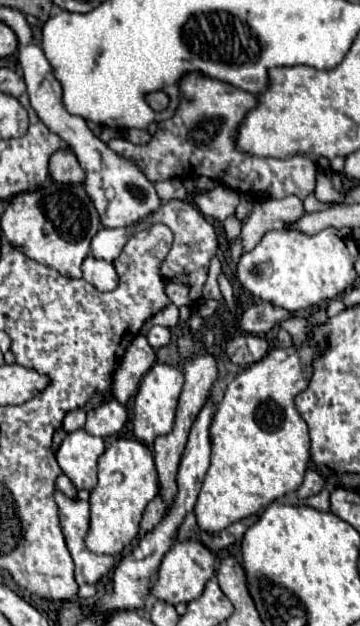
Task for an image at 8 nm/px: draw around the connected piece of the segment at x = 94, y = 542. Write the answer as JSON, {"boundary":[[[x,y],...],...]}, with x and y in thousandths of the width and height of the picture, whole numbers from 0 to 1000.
{"boundary":[[[322,701],[272,733],[272,772],[250,784],[250,845],[233,867],[250,880],[328,890],[389,848],[394,819],[439,788],[439,756],[422,720],[378,701]]]}

